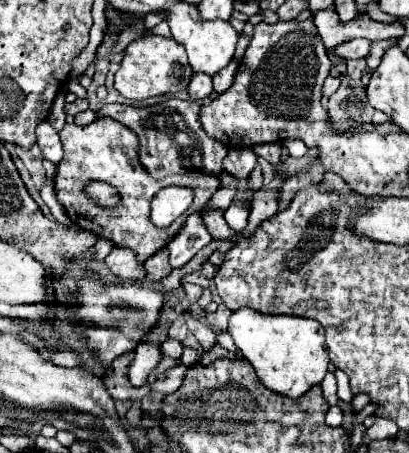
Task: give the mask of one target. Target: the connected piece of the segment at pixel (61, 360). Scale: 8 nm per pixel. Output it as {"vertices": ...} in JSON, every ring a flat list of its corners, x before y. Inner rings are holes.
{"vertices":[[53,351,49,357,59,367,75,367,81,361,81,355,77,351]]}

